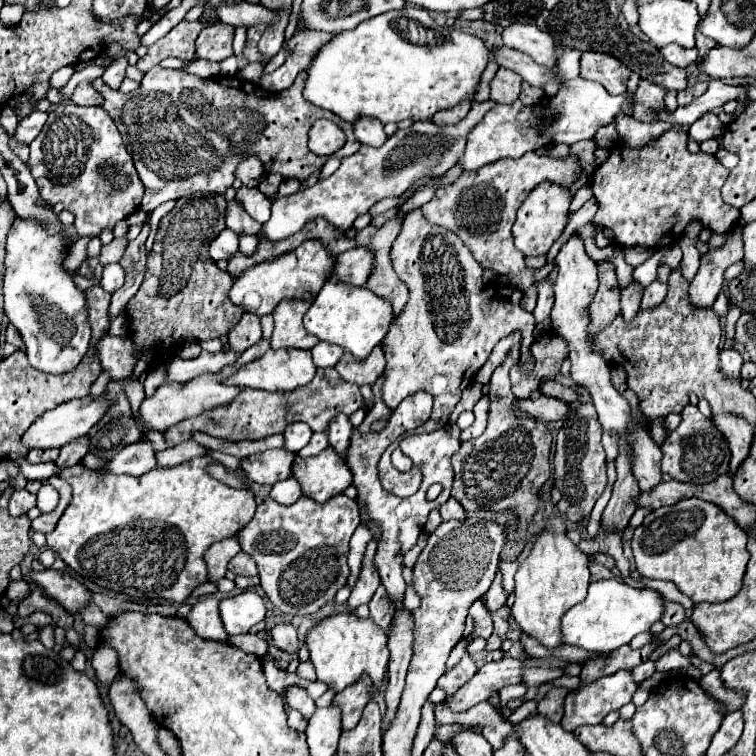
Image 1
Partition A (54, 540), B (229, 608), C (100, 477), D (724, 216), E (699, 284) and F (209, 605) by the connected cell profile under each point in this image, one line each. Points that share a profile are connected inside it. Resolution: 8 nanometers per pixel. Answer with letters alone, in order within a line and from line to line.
A C
B
D
E
F

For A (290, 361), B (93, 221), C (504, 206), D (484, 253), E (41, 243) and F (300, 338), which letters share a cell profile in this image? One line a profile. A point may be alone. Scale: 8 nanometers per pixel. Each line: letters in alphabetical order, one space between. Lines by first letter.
A
B
C D
E
F

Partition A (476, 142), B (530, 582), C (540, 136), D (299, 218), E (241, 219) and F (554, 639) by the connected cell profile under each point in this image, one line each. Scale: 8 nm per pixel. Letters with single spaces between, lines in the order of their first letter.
A C
B F
D
E

